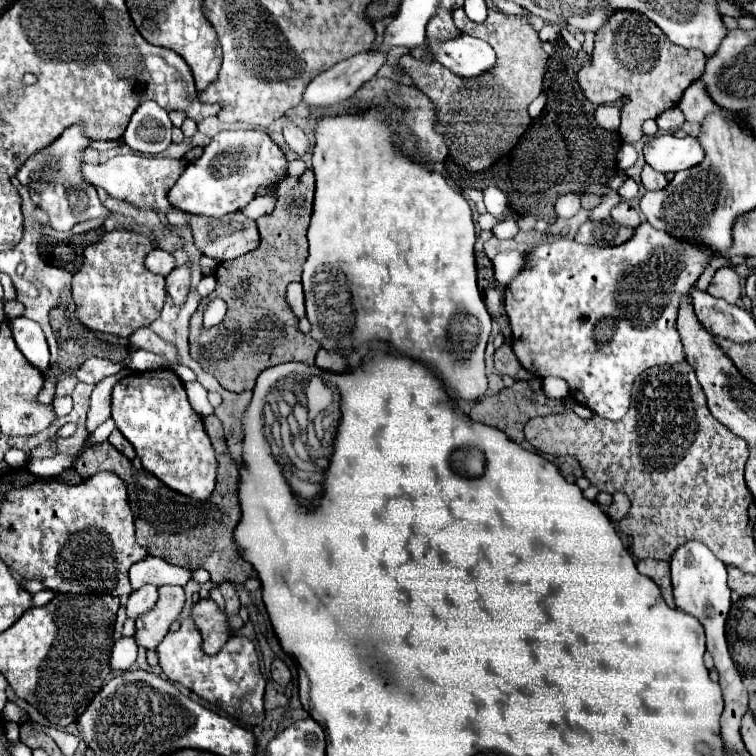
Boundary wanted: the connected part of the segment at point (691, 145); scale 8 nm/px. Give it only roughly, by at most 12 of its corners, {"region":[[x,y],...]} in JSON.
{"region":[[666,134],[644,146],[656,172],[668,174],[700,164],[698,138]]}

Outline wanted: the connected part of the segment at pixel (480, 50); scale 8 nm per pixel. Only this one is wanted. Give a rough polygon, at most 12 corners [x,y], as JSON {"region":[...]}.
{"region":[[468,34],[426,40],[436,62],[462,78],[496,64],[492,46]]}

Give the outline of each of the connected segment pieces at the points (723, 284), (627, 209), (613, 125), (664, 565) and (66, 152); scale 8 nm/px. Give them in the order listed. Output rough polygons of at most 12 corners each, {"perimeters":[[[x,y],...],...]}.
{"perimeters":[[[734,266],[718,268],[708,292],[736,304],[740,276]],[[628,200],[612,208],[614,222],[628,228],[640,226],[638,212]],[[598,106],[596,122],[606,130],[618,130],[620,110]],[[638,560],[638,572],[652,578],[668,606],[674,606],[670,564]],[[82,124],[28,156],[18,180],[56,230],[110,216],[82,180]]]}

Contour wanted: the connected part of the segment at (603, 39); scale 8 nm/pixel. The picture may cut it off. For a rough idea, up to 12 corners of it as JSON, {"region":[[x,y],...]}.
{"region":[[614,12],[578,84],[618,104],[620,136],[674,108],[704,74],[700,50],[646,16]]}

